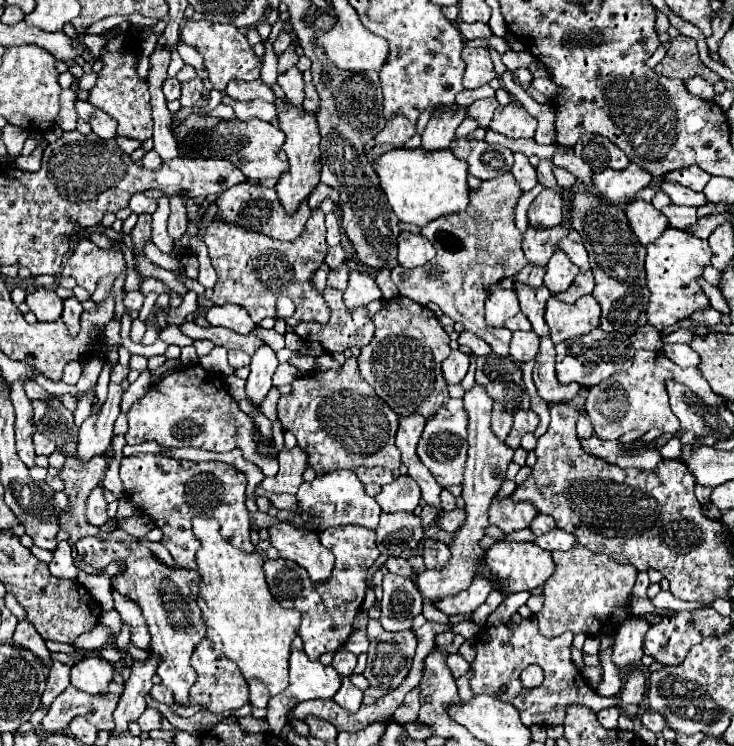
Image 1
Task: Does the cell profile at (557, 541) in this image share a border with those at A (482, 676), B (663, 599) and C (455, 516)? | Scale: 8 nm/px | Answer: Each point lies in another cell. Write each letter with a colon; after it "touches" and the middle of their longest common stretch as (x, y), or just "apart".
A: apart
B: apart
C: apart

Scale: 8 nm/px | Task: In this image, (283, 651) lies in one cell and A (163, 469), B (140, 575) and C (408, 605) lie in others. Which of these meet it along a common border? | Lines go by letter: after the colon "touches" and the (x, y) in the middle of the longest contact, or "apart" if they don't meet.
A: touches (220, 535)
B: touches (198, 606)
C: apart

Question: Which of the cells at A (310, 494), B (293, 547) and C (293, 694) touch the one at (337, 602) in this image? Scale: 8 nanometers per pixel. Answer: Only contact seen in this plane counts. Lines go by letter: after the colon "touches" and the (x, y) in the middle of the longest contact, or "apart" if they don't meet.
A: touches (346, 524)
B: touches (306, 570)
C: touches (308, 656)

